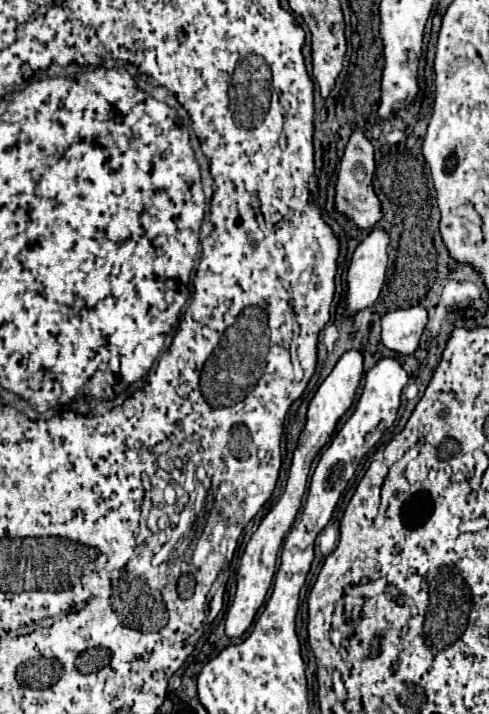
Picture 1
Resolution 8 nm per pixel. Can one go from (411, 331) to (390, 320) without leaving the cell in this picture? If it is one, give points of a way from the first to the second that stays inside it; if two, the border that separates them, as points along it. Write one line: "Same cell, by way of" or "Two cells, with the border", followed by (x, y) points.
Same cell, by way of (401, 327)

